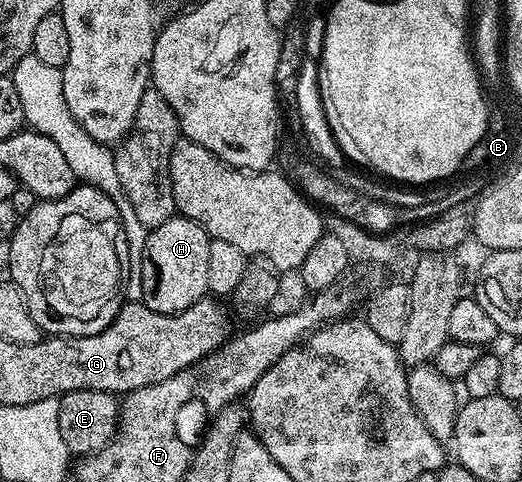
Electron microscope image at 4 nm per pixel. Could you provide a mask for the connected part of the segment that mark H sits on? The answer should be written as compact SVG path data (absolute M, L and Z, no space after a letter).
M179 213L170 221L162 221L162 225L151 228L146 237L145 249L142 250L142 302L154 313L176 315L182 309L190 309L199 299L209 294L206 281L206 265L210 261L210 245L212 239L194 221Z

